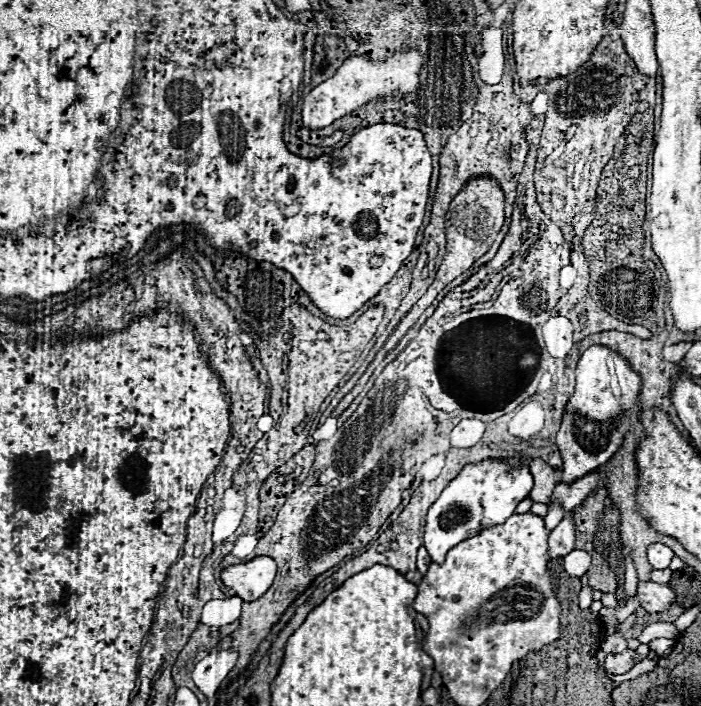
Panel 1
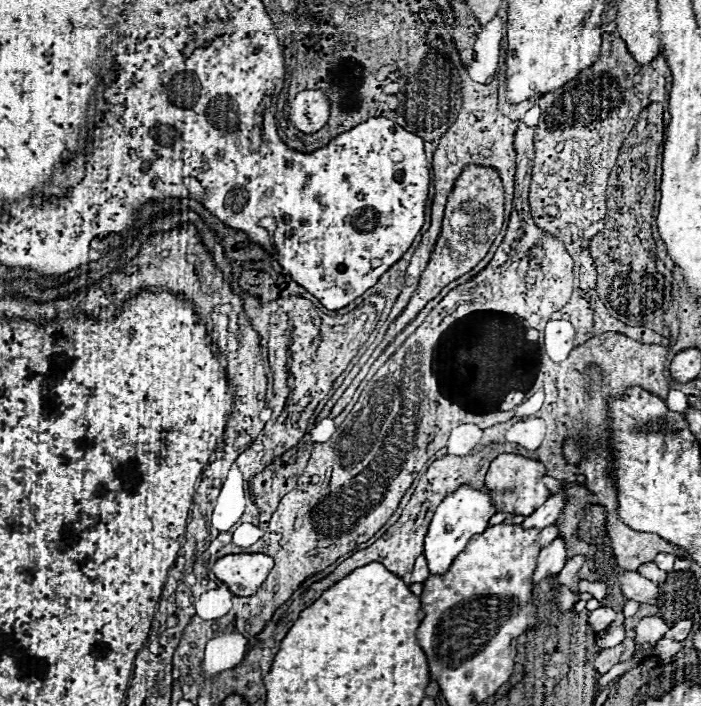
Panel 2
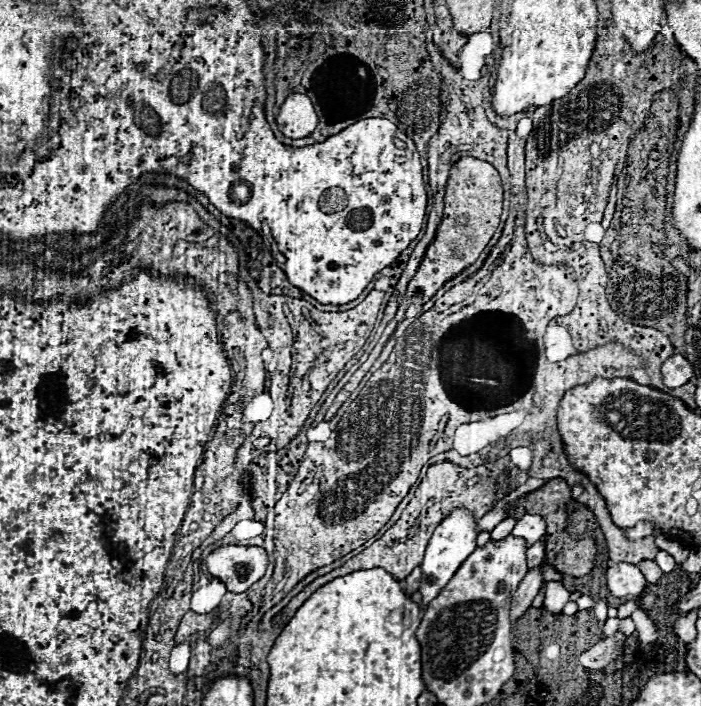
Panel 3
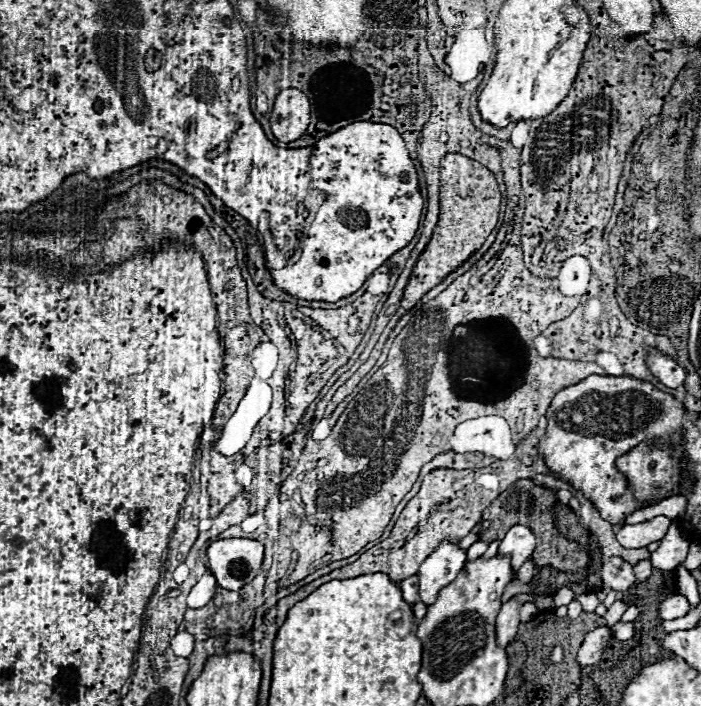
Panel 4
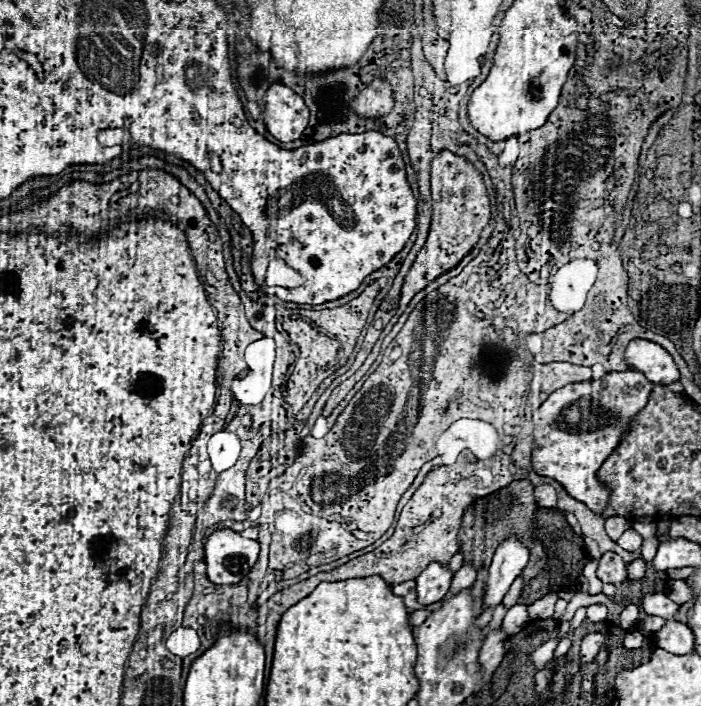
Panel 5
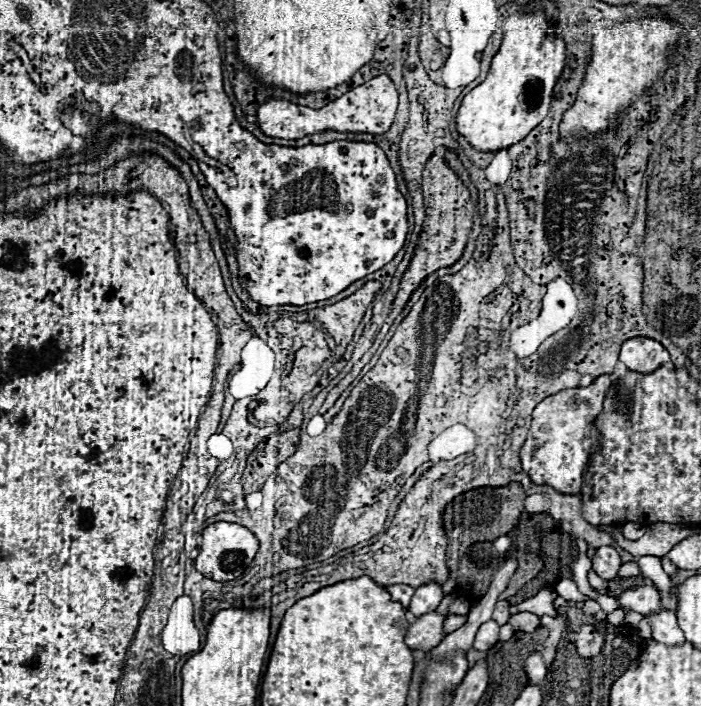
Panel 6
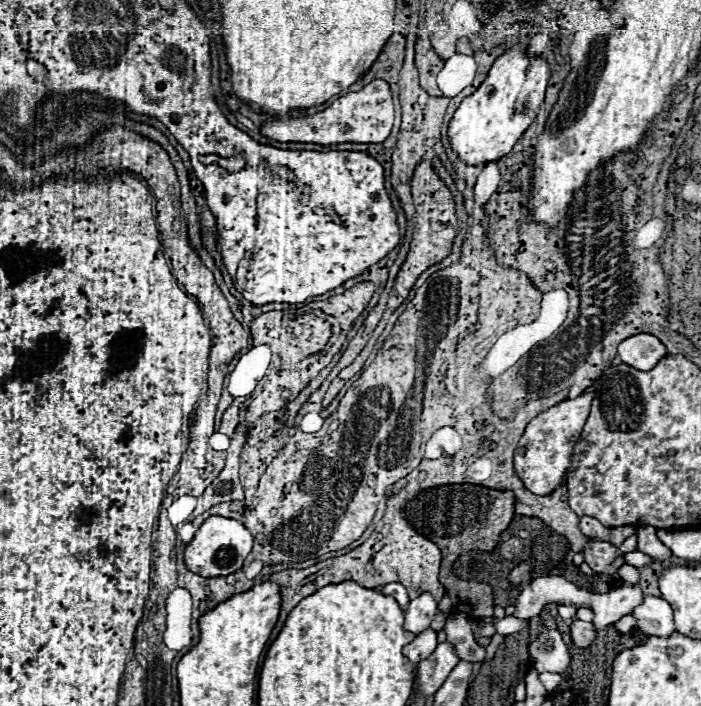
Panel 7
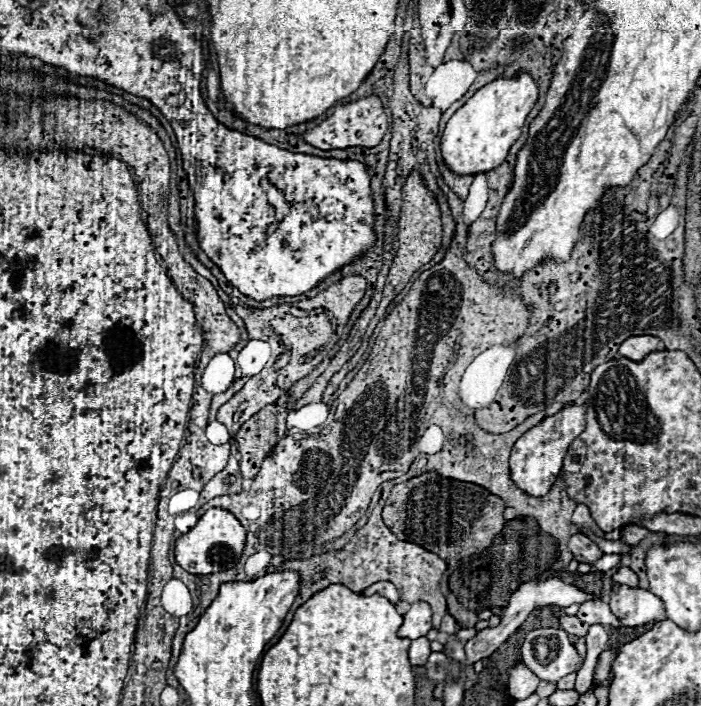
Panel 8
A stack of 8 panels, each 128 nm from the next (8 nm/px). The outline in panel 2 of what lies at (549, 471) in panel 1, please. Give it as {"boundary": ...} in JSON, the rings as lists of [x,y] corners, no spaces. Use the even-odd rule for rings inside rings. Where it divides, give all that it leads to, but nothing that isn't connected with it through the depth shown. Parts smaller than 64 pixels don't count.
{"boundary":[[[500,454],[488,468],[486,474],[486,484],[492,490],[492,500],[498,508],[498,512],[516,512],[522,516],[532,514],[532,510],[536,510],[536,506],[542,506],[550,492],[544,486],[542,478],[544,478],[546,470],[544,464],[520,454]]]}

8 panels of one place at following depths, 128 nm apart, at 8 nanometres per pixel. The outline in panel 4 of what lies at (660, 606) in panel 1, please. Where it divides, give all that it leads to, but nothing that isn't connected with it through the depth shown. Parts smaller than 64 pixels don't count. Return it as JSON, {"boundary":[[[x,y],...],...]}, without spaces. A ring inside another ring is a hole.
{"boundary":[[[612,556],[608,558],[604,564],[602,564],[602,582],[608,584],[612,590],[616,592],[626,592],[630,590],[638,580],[634,576],[634,570],[632,570],[632,564],[624,562],[622,558],[618,556]]]}

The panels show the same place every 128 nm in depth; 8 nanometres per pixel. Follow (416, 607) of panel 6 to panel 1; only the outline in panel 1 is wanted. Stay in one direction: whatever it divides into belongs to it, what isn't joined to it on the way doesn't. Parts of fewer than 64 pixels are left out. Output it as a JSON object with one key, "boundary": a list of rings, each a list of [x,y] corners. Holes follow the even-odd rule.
{"boundary":[[[486,458],[478,464],[468,464],[460,470],[460,474],[442,490],[440,498],[428,508],[426,526],[424,526],[424,546],[430,552],[434,562],[444,562],[446,552],[464,542],[464,538],[472,538],[472,534],[480,534],[488,526],[498,526],[506,522],[516,510],[516,506],[528,498],[534,486],[534,478],[526,462],[508,464],[504,458]]]}

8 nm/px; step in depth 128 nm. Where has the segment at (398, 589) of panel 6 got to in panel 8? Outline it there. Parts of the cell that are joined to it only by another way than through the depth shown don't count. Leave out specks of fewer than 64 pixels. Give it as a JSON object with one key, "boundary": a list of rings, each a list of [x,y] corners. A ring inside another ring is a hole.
{"boundary":[[[382,580],[382,582],[376,582],[376,584],[368,586],[368,588],[364,590],[364,594],[366,594],[366,596],[372,596],[372,594],[380,594],[380,596],[388,598],[392,604],[398,604],[398,602],[400,602],[400,594],[398,594],[396,586],[394,586],[392,582],[386,582],[386,580]]]}

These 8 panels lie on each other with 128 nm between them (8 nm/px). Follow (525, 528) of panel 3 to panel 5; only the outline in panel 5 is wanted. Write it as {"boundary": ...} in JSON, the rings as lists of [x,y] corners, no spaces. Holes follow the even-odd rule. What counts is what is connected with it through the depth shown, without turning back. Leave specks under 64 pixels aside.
{"boundary":[[[510,536],[498,546],[492,564],[488,566],[488,588],[484,596],[484,608],[492,608],[502,602],[510,584],[522,574],[524,566],[528,564],[528,558],[530,548],[526,548],[518,536]]]}

